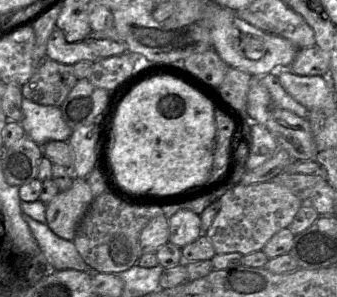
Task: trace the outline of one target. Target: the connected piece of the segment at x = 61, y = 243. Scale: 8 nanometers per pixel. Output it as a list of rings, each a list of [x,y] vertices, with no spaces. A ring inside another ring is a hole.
[[[26,214],[24,220],[36,239],[40,249],[39,255],[49,270],[74,269],[96,273],[80,256],[73,240],[57,236],[46,223],[39,222]]]

